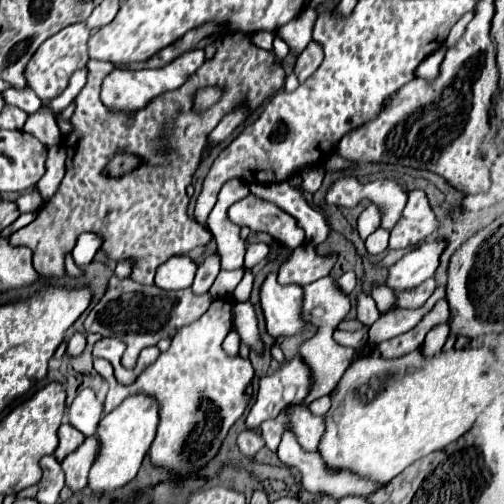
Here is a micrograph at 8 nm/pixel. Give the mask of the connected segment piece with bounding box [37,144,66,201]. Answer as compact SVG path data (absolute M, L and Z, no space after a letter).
M60 144L48 148L45 175L37 183L37 188L45 201L53 197L64 177L65 160L66 151Z

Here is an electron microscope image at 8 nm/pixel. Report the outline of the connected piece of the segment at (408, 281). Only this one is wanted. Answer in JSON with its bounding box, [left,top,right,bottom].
[387,241,447,291]

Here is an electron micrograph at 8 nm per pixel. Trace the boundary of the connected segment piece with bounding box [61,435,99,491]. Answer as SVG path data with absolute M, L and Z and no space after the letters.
M91 435L85 437L85 441L67 459L63 459L61 469L65 473L65 485L71 491L83 491L87 487L87 475L97 455L99 455L99 437Z

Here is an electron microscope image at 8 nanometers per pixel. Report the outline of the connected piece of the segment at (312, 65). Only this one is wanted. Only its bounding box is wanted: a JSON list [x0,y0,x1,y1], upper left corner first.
[294,41,323,83]

